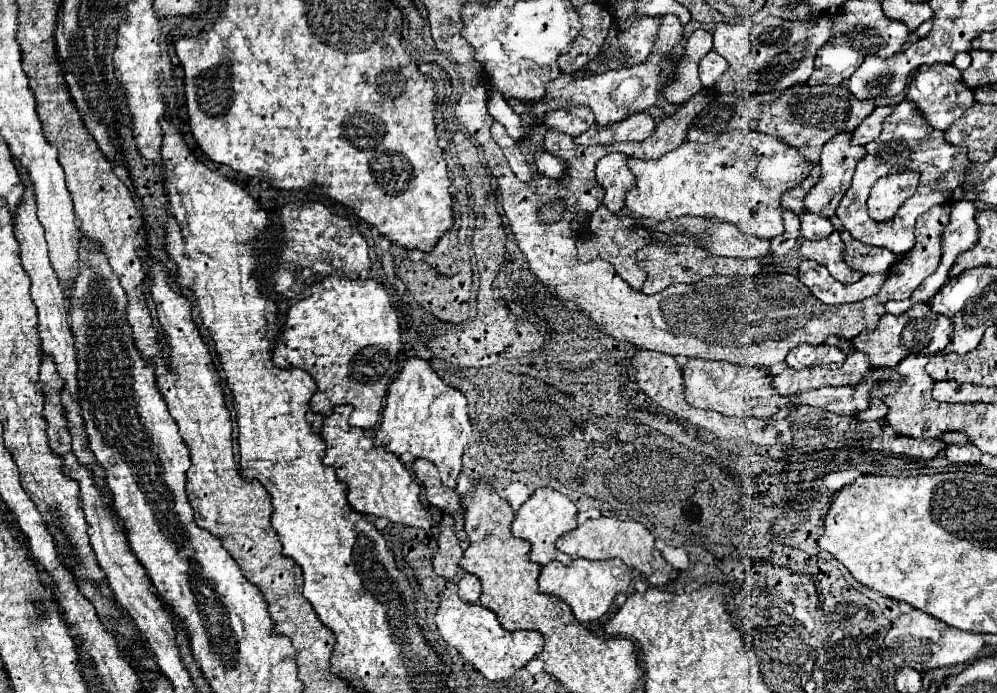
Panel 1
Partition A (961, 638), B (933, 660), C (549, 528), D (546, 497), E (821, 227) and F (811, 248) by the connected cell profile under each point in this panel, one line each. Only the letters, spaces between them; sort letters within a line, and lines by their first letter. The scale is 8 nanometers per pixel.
A B
C D
E
F

